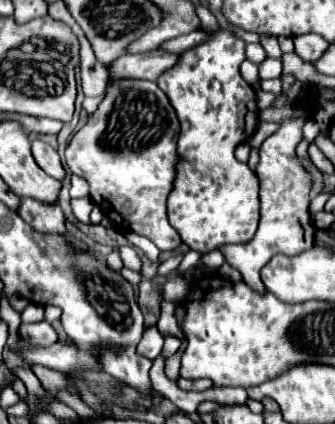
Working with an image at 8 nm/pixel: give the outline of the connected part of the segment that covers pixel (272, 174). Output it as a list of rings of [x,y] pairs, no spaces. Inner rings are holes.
[[[308,93],[300,103],[306,113],[294,119],[282,119],[280,129],[260,145],[260,167],[256,167],[260,185],[260,219],[254,239],[242,245],[226,245],[220,249],[226,261],[242,273],[244,283],[248,287],[254,287],[256,291],[266,291],[258,273],[274,255],[294,257],[314,245],[316,229],[312,227],[308,215],[308,191],[312,181],[310,175],[300,167],[300,161],[296,157],[296,145],[304,139],[302,127],[314,111],[314,97],[316,95]]]

